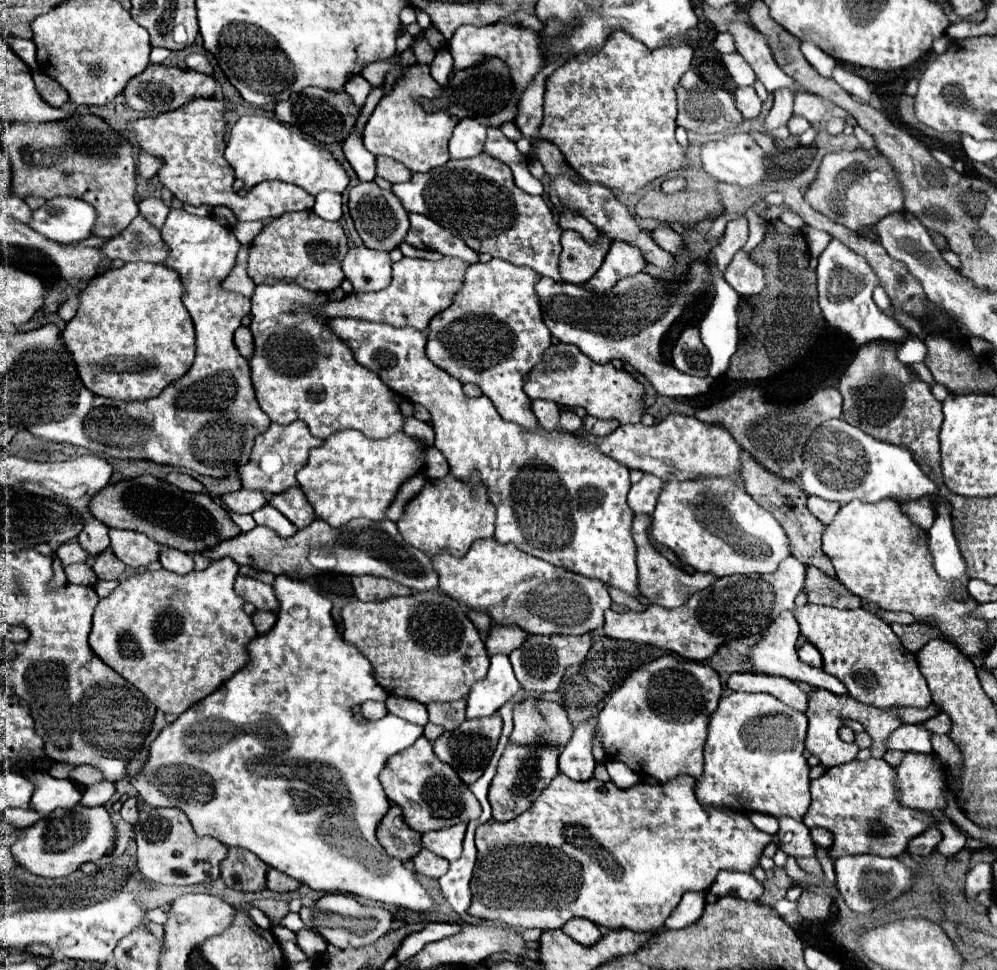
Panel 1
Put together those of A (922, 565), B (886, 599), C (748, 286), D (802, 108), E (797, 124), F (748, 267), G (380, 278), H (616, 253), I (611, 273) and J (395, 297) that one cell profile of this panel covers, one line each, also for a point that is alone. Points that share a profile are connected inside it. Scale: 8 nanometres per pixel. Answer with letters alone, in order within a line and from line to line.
A B
C F
D
E
G
H I
J

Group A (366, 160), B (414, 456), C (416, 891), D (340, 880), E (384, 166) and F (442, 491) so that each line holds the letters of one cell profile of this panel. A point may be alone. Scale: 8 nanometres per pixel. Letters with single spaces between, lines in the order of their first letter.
A
B
C D
E
F

